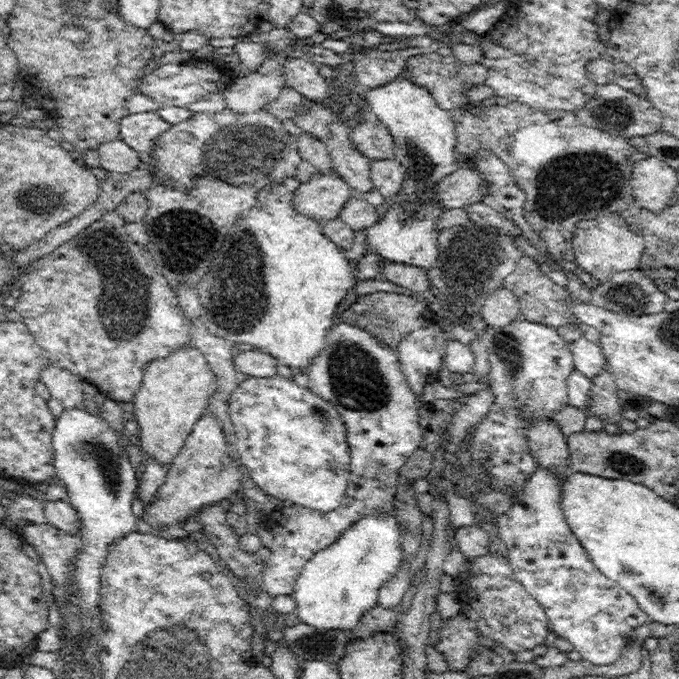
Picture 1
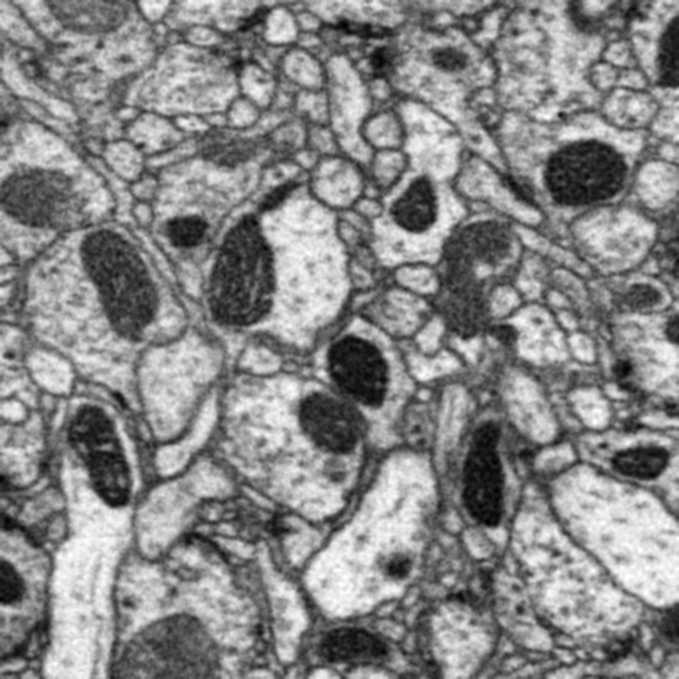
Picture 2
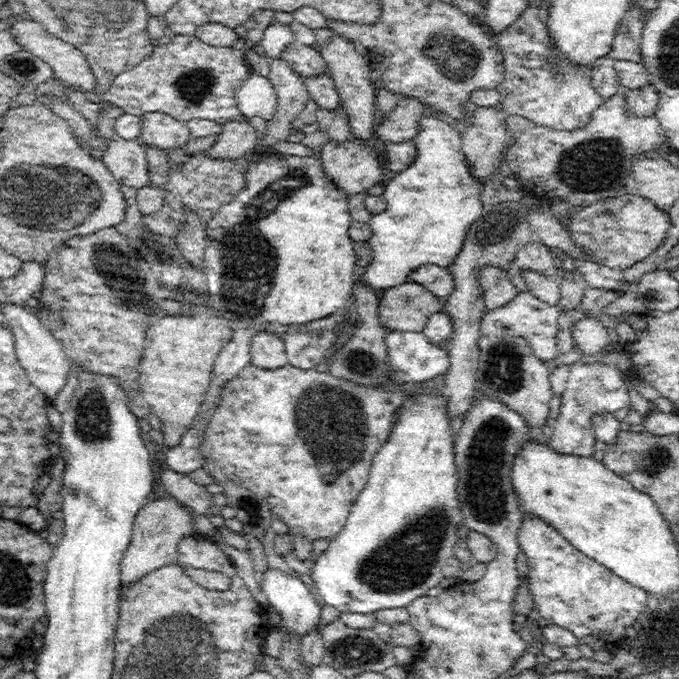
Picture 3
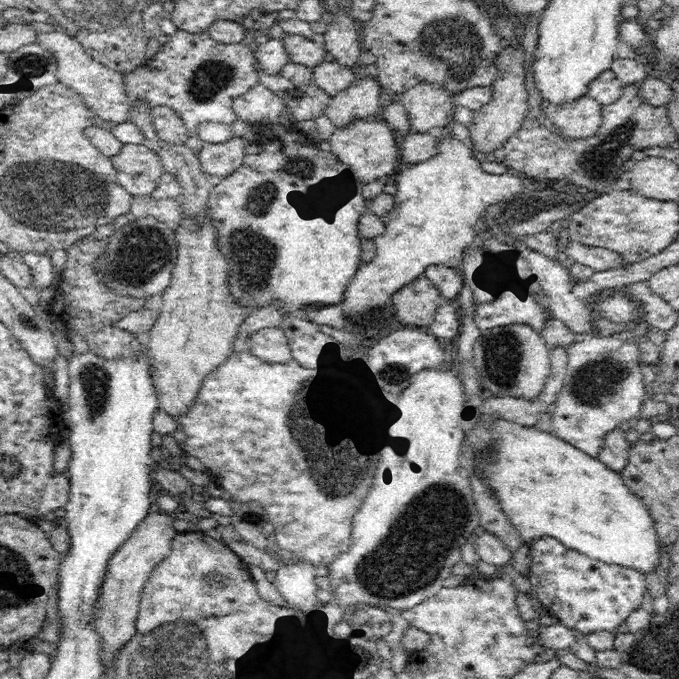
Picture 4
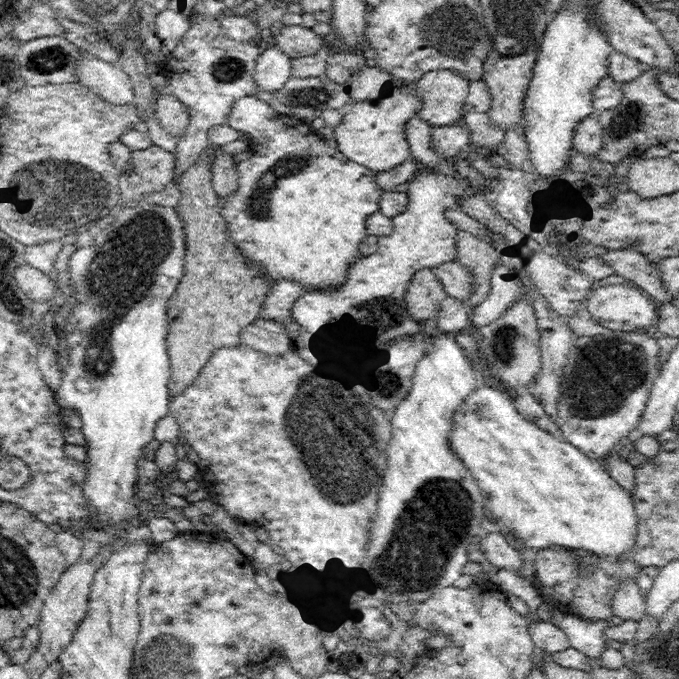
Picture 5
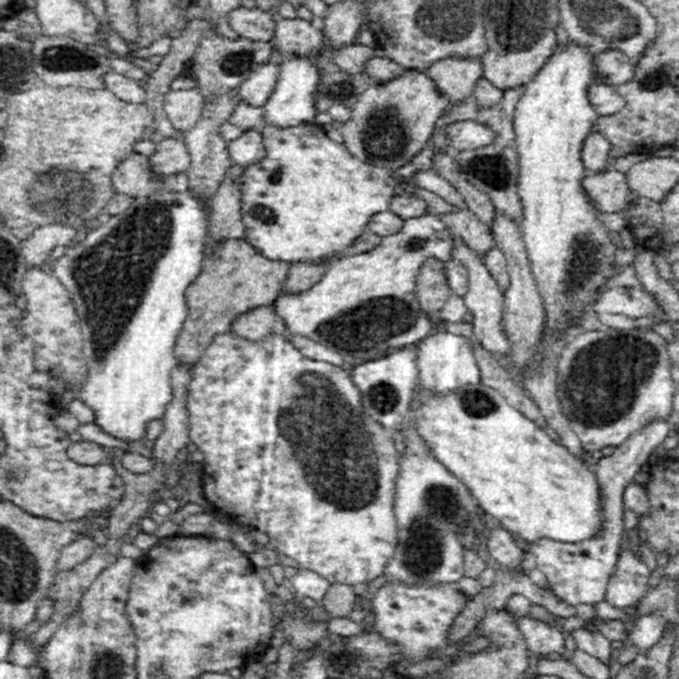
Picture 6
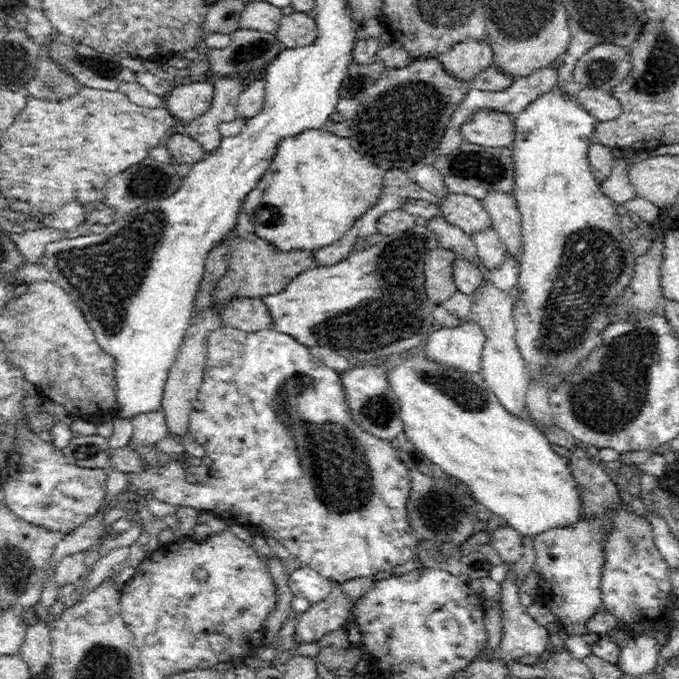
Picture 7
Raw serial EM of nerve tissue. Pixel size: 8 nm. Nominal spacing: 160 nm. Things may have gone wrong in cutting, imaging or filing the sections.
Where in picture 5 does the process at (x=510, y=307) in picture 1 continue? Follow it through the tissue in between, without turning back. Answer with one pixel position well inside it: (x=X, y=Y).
(x=479, y=257)

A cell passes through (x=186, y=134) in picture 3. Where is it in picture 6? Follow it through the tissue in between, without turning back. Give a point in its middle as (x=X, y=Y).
(x=184, y=108)

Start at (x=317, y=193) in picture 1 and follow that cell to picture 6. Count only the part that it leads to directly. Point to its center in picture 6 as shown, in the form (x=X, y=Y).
(x=392, y=122)

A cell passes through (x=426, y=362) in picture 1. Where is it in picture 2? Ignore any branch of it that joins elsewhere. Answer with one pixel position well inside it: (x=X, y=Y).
(x=428, y=340)

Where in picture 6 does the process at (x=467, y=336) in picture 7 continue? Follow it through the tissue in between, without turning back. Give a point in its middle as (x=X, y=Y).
(x=446, y=361)

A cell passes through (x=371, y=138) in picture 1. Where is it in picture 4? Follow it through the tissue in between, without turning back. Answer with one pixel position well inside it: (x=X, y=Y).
(x=429, y=105)

